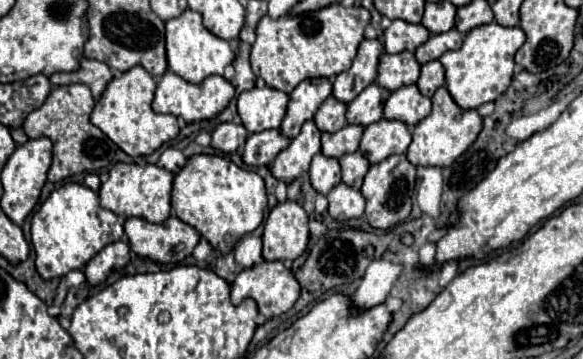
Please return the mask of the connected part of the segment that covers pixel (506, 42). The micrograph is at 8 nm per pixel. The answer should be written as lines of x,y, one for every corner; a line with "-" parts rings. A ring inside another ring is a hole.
491,22
485,26
477,26
469,34
465,34
465,42
459,50
443,54
439,62
445,68
445,88
449,90
455,104
463,110
471,110
479,108
485,102
493,102
499,94
503,94
513,78
513,56
523,42
525,32
519,26
505,28
497,22

